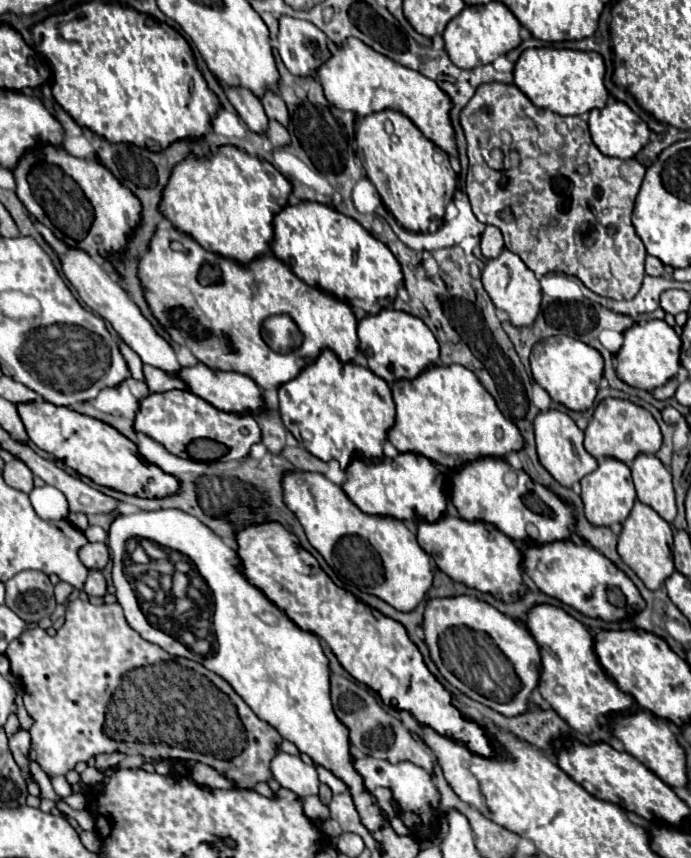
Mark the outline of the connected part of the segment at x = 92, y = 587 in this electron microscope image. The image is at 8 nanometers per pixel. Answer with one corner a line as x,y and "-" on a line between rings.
90,570
86,584
84,584
84,592
88,596
104,596
106,594
106,580
100,570

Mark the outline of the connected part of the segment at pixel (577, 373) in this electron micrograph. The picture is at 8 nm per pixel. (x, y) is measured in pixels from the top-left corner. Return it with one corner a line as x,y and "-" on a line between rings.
570,336
544,338
534,346
530,356
530,366
534,380
550,394
554,402
564,404
566,408
576,412
592,408
604,368
604,358
596,348

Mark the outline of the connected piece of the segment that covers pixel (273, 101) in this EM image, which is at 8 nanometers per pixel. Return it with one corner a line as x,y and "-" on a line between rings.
268,90
264,96
262,96
262,106
266,110
266,116
272,118
272,120
280,120
280,124
288,124
288,110
286,110
286,104
282,98
278,98
276,92

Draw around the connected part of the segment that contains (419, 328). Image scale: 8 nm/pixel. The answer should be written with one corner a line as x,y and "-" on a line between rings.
384,310
376,316
362,318
358,322
358,338
368,368
388,384
398,380
414,380
426,368
436,366
440,358
440,346
430,328
420,318
398,310

